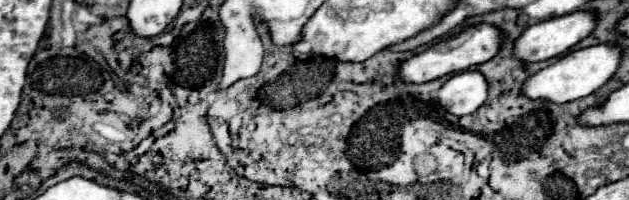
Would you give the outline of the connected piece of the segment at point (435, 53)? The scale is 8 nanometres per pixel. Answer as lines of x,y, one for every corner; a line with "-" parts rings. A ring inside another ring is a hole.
489,24
469,26
469,28
461,30
455,36
429,46
425,52
415,54
409,60
403,60
399,64
399,68
397,68
397,78
401,82
409,82
409,84
423,84
423,82
431,82
435,78
447,76
447,74
467,70
467,68
477,66
477,64
481,64
485,60
491,60
499,50
499,36
501,36
499,32
501,30
497,30
495,26
489,26

